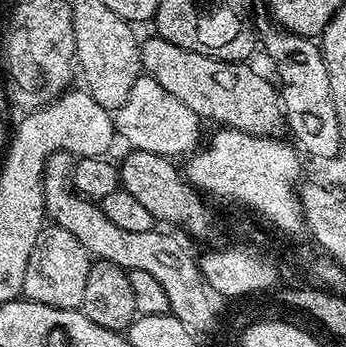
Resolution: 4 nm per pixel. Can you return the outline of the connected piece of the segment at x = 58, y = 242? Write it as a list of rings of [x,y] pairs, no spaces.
[[[54,225],[44,226],[43,232],[37,237],[37,245],[33,245],[33,253],[29,253],[29,265],[25,265],[25,281],[23,282],[22,298],[32,299],[41,305],[53,305],[57,309],[70,311],[82,308],[85,301],[85,280],[89,277],[89,269],[93,256],[66,229]]]

